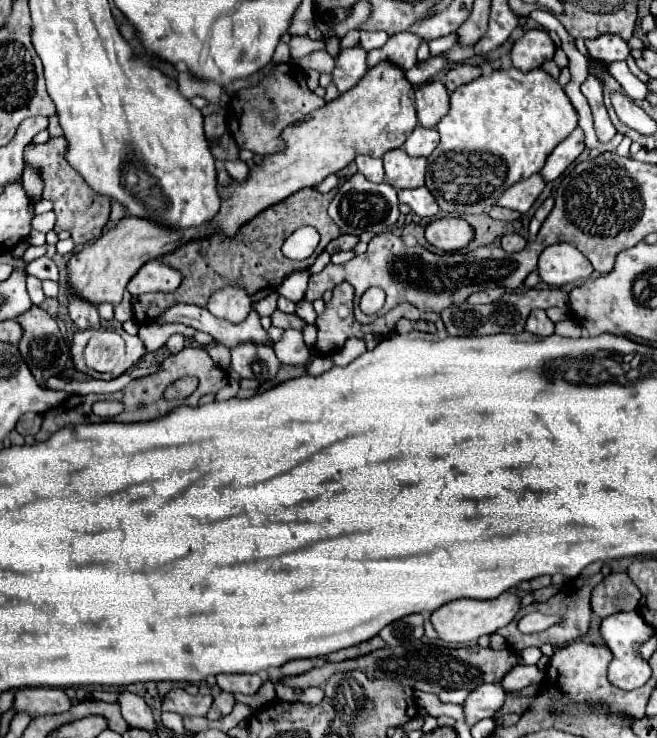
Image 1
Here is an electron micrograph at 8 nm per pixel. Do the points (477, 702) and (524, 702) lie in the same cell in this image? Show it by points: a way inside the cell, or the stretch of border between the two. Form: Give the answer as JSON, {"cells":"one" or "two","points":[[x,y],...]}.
{"cells":"two","points":[[492,718],[494,717],[494,714],[498,710],[502,709],[502,707],[505,705],[505,700],[507,699],[508,693]]}

